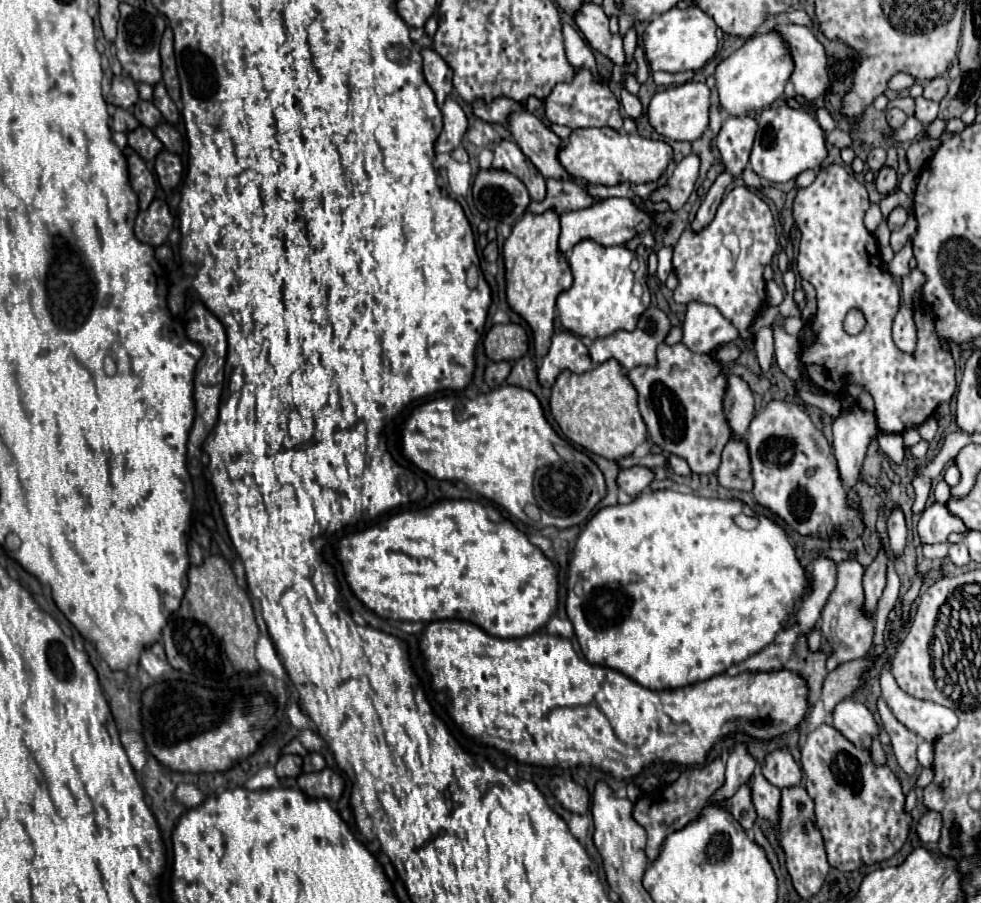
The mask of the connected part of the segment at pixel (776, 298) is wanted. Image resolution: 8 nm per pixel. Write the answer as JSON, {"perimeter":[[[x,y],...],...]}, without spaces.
{"perimeter":[[[767,280],[765,286],[767,286],[767,304],[769,304],[769,306],[777,306],[777,304],[781,304],[781,300],[783,300],[783,292],[781,292],[781,288],[779,288],[773,280]]]}

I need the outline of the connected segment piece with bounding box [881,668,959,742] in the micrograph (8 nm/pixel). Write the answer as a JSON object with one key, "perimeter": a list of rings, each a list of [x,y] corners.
{"perimeter":[[[883,668],[881,692],[895,718],[923,740],[935,742],[939,736],[952,731],[959,722],[957,714],[951,708],[941,706],[937,702],[917,700],[905,694],[897,686],[889,668]]]}

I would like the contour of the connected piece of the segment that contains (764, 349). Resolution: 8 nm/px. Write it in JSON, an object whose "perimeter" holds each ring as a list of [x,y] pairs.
{"perimeter":[[[773,326],[761,328],[753,338],[753,346],[755,346],[761,370],[767,372],[771,366],[771,360],[773,360]]]}

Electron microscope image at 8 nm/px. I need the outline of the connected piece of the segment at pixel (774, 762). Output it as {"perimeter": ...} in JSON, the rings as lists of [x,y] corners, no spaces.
{"perimeter":[[[775,750],[765,758],[763,776],[777,788],[797,786],[801,782],[801,766],[789,750]]]}

